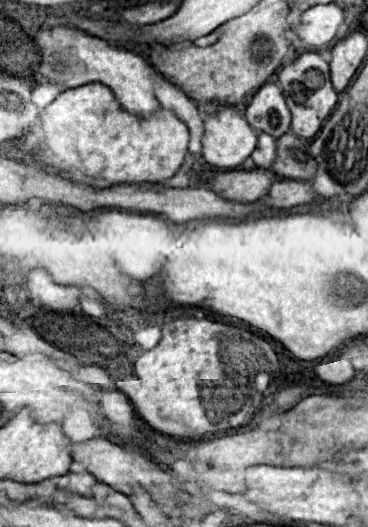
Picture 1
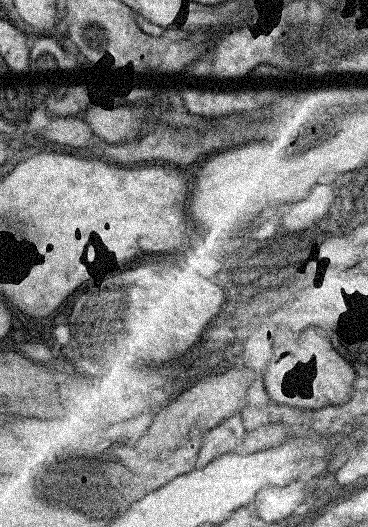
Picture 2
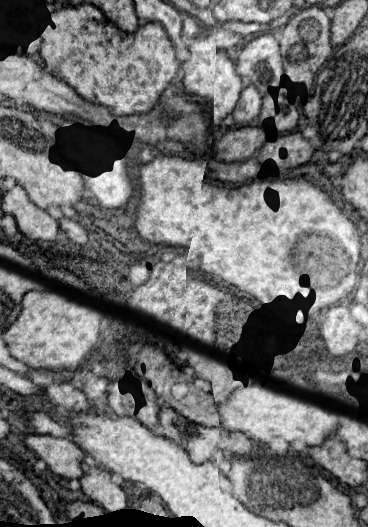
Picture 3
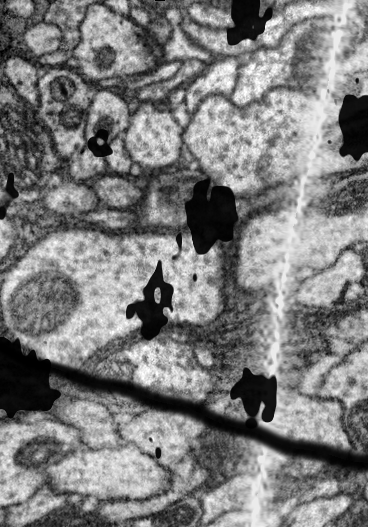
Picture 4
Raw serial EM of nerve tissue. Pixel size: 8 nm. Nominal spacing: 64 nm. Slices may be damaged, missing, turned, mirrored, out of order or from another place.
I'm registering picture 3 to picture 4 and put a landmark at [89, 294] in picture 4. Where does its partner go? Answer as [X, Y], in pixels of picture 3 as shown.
[265, 248]

